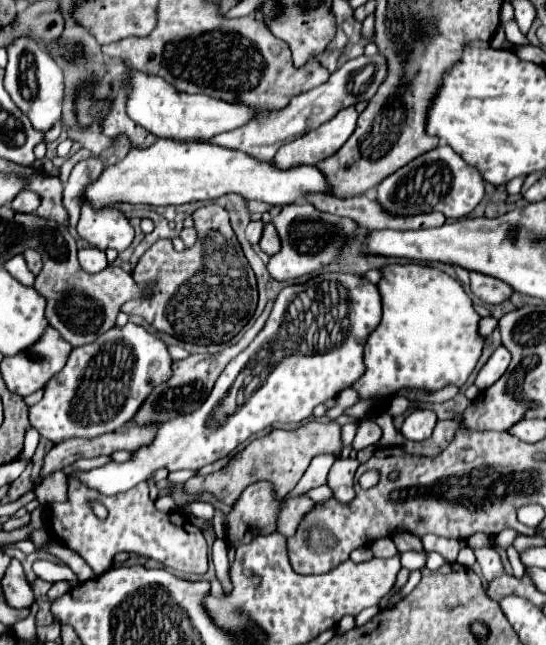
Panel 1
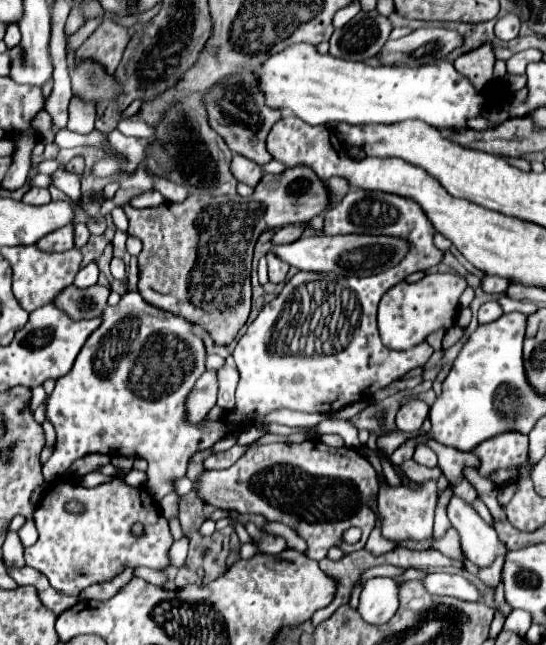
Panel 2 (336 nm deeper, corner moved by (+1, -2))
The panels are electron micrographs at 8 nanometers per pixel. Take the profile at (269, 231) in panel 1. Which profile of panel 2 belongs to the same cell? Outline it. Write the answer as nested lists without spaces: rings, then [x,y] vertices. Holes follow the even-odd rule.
[[[268,251],[266,253],[266,259],[268,259],[268,271],[270,271],[270,281],[272,283],[282,283],[284,281],[284,277],[286,277],[286,273],[288,273],[288,263],[286,261],[282,261],[282,259],[278,259],[272,251]]]

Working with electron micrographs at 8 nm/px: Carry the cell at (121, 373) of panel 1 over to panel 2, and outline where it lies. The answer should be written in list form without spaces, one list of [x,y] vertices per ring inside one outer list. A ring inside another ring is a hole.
[[[126,291],[118,305],[106,307],[102,325],[88,337],[80,349],[72,371],[56,381],[52,395],[46,399],[46,419],[54,425],[60,439],[60,449],[54,449],[52,457],[42,467],[45,481],[54,481],[70,469],[70,465],[88,455],[104,453],[110,457],[142,457],[148,461],[148,493],[160,501],[168,493],[176,493],[174,481],[186,475],[190,457],[196,451],[212,447],[218,437],[214,433],[202,433],[198,425],[184,423],[184,399],[194,387],[194,381],[206,371],[206,351],[202,339],[192,333],[188,321],[148,305],[138,291]]]

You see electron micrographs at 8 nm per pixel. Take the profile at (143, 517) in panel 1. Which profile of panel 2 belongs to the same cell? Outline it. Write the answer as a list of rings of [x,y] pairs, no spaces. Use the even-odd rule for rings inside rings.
[[[112,457],[110,463],[114,467],[118,467],[118,473],[110,481],[106,481],[102,485],[96,485],[96,487],[82,487],[76,479],[52,481],[44,489],[42,499],[40,499],[36,511],[34,511],[34,523],[36,523],[36,529],[38,529],[40,537],[32,547],[24,549],[24,559],[26,559],[28,567],[34,567],[40,573],[44,573],[50,581],[50,585],[54,589],[58,589],[60,593],[80,595],[80,591],[86,589],[88,585],[108,581],[114,575],[122,573],[126,567],[144,565],[144,567],[150,567],[150,569],[166,569],[170,565],[168,551],[174,543],[174,537],[168,529],[168,521],[160,515],[160,511],[156,507],[156,501],[152,499],[152,495],[146,489],[130,487],[124,481],[124,475],[130,473],[130,469],[134,465],[134,459],[130,459],[130,457]],[[70,501],[78,501],[84,507],[84,511],[82,513],[70,513],[66,509],[66,505]],[[138,523],[144,527],[144,535],[140,535],[140,537],[136,537],[132,533],[132,527],[138,525]]]

